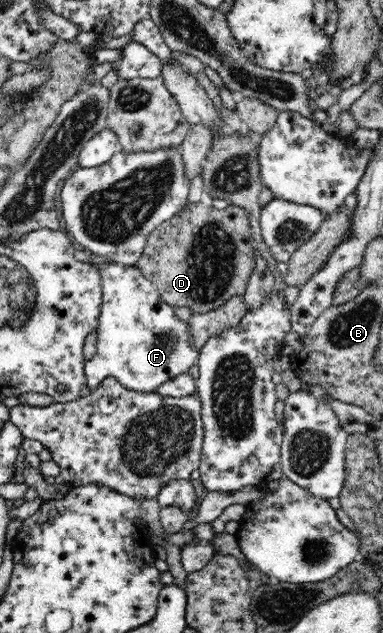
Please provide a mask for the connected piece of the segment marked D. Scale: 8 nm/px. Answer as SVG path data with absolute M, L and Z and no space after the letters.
M189 202L175 216L170 217L149 235L143 255L136 264L171 306L190 307L195 314L217 310L230 297L244 294L255 271L253 229L249 228L250 214L241 206L231 204L218 209L202 202Z

